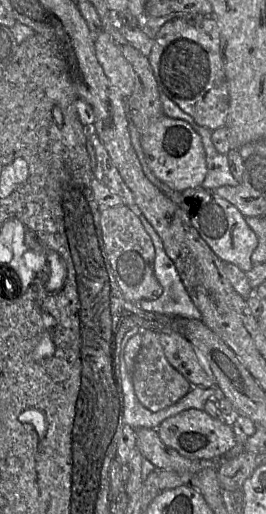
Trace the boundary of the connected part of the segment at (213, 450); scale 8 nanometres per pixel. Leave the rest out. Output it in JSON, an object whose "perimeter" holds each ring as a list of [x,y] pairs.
{"perimeter":[[[188,409],[169,417],[157,428],[157,433],[167,447],[186,458],[201,461],[220,460],[237,443],[233,427],[212,418],[205,410]]]}

